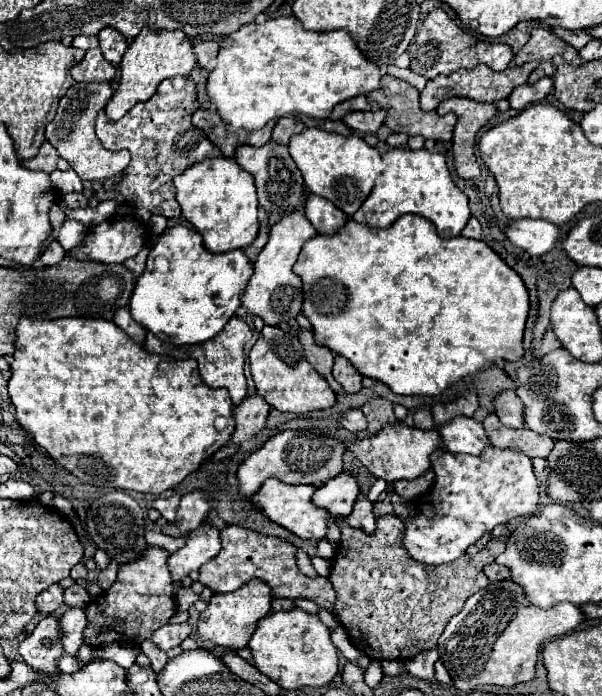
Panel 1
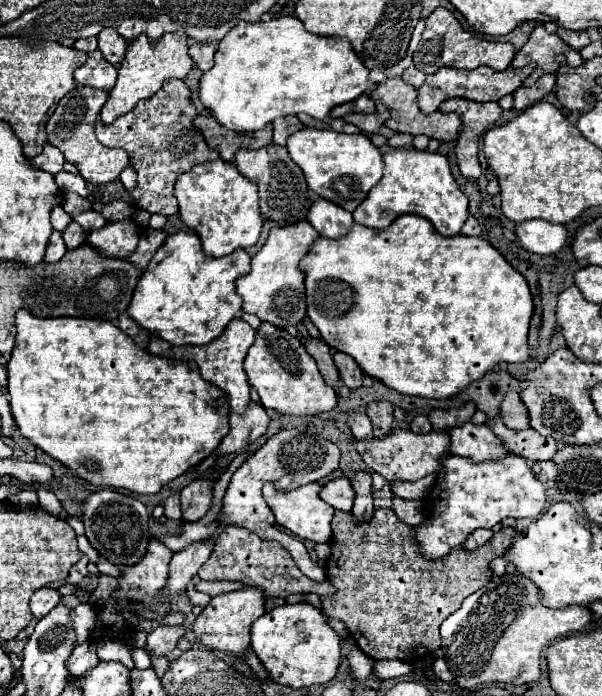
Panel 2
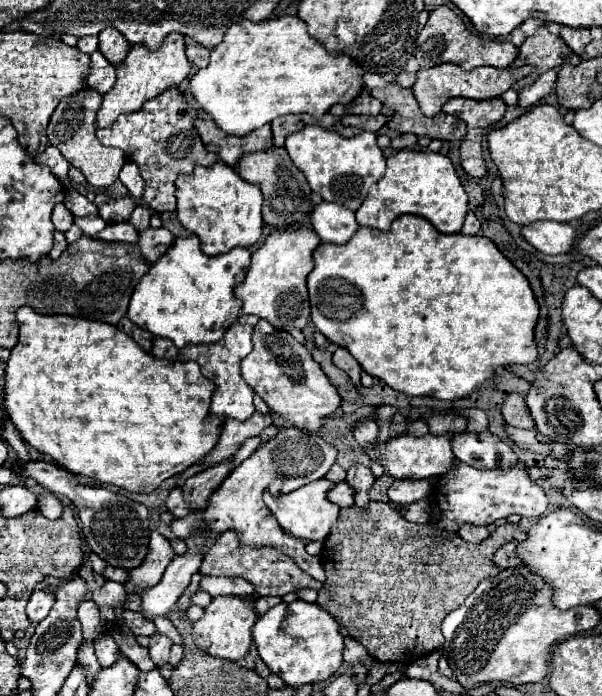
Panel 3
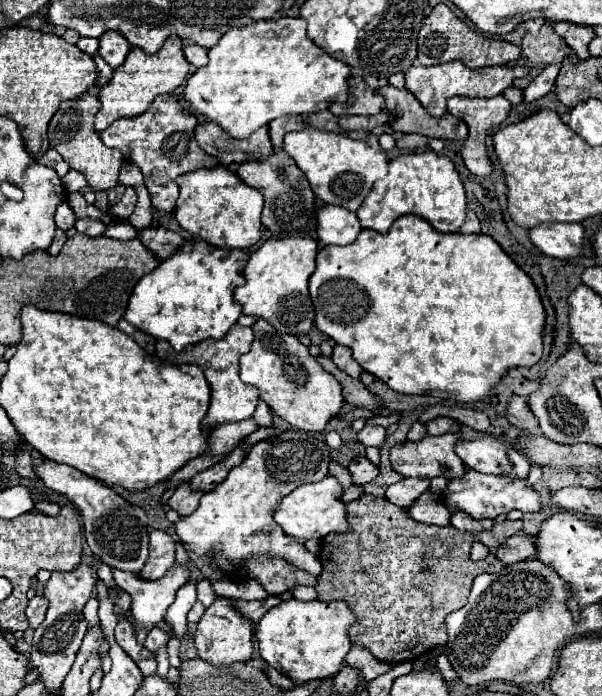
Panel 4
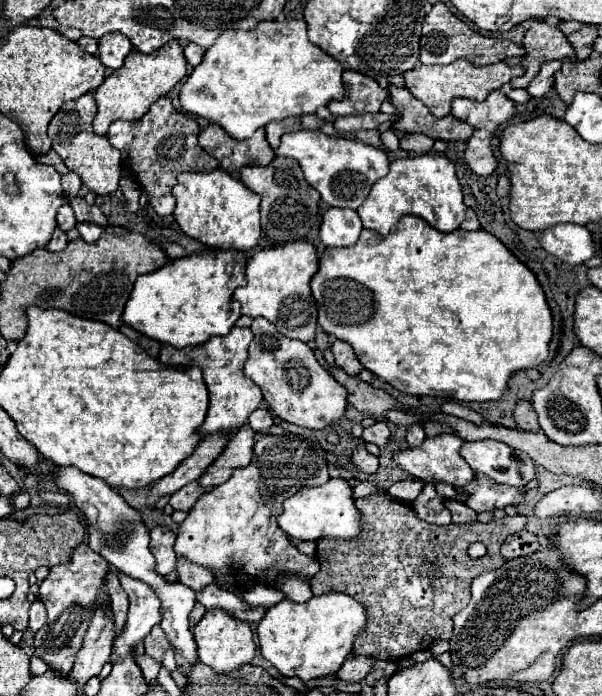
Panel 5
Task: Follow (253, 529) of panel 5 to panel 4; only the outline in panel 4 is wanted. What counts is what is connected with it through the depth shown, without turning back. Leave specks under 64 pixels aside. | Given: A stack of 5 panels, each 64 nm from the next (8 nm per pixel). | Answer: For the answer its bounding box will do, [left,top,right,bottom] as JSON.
[174,430,330,600]

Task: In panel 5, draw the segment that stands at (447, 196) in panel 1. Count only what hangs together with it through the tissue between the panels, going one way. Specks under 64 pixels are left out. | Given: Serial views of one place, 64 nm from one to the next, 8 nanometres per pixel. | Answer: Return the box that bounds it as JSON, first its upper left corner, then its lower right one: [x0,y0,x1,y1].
[356,154,466,236]

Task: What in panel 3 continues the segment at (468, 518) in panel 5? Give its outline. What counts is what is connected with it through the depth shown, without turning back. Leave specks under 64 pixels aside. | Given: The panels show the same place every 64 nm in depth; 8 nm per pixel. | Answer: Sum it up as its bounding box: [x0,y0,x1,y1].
[458,524,490,544]

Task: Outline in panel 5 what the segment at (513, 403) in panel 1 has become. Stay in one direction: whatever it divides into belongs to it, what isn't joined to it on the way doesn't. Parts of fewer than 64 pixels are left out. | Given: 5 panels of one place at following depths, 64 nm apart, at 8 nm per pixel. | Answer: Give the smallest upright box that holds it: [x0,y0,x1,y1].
[514,400,542,432]

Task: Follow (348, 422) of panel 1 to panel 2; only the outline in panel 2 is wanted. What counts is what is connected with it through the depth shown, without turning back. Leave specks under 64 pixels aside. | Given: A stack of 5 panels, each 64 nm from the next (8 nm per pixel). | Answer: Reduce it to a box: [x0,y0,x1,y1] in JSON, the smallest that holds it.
[348,414,374,440]

